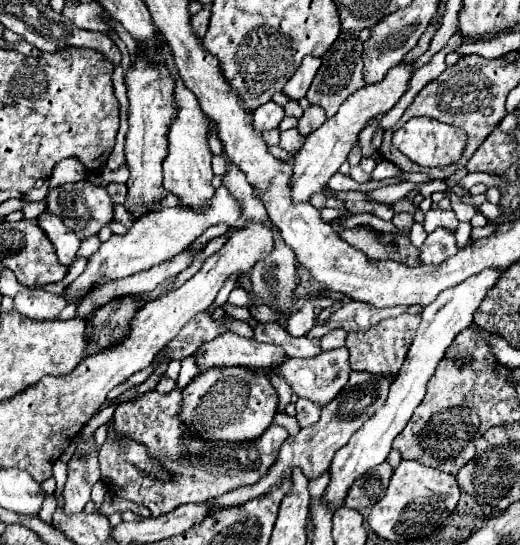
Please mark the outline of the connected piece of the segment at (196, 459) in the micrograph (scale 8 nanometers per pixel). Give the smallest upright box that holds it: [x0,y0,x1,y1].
[98,386,288,516]

